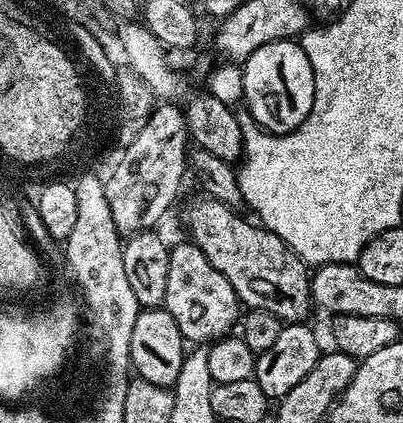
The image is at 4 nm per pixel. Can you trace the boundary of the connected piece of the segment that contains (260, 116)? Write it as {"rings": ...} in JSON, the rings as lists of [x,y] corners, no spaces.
{"rings":[[[298,41],[267,43],[242,63],[243,97],[246,113],[269,134],[288,134],[300,126],[313,108],[315,77],[311,61]]]}

